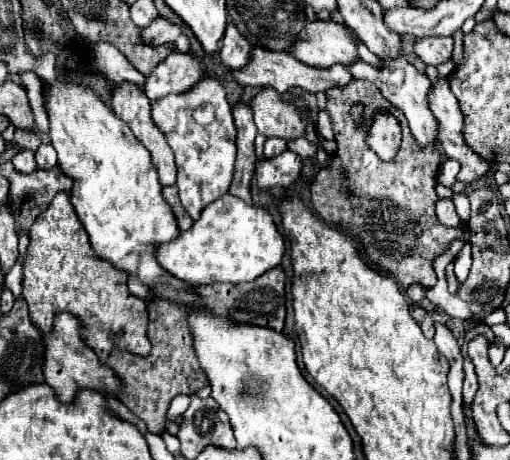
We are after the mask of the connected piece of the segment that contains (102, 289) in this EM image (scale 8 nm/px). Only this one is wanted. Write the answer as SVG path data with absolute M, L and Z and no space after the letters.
M67 193L55 195L51 207L35 219L29 231L29 251L23 267L23 297L29 305L31 321L43 331L53 329L55 315L67 311L85 323L85 339L105 361L111 353L113 341L109 333L121 333L119 343L137 355L149 355L151 343L147 339L147 305L131 295L127 287L127 273L117 271L111 263L101 261L89 243L87 231L81 227L77 213Z

